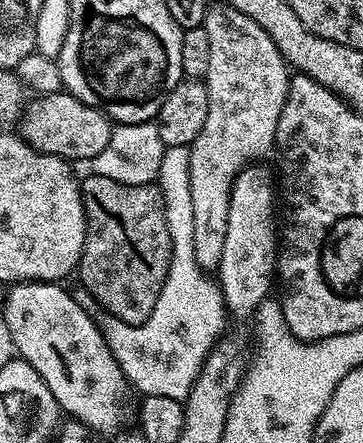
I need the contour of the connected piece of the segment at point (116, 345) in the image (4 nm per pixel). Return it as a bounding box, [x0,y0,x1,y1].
[98,147,226,400]

